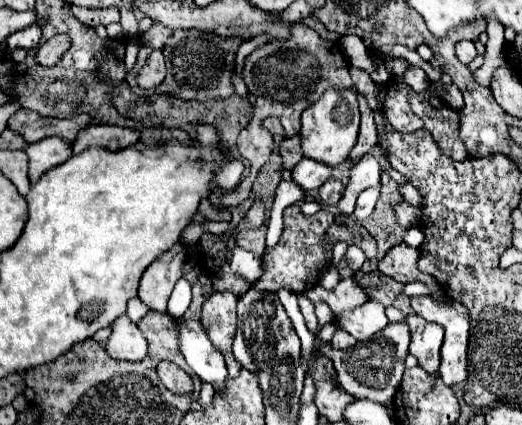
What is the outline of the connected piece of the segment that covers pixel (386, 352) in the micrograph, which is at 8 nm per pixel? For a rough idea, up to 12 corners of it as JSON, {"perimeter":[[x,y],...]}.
{"perimeter":[[387,324],[349,350],[323,342],[341,386],[385,404],[401,384],[411,332]]}

